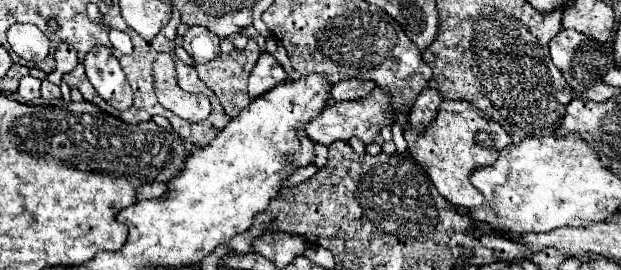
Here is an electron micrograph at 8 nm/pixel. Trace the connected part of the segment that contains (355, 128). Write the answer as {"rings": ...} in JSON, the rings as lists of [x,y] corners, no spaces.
{"rings":[[[374,88],[374,92],[362,100],[328,104],[310,124],[306,124],[306,136],[310,136],[314,144],[322,146],[330,146],[338,140],[346,142],[350,136],[358,136],[364,144],[368,144],[374,142],[374,136],[378,136],[380,128],[386,124],[394,124],[394,108],[388,104],[386,92],[382,88]]]}

